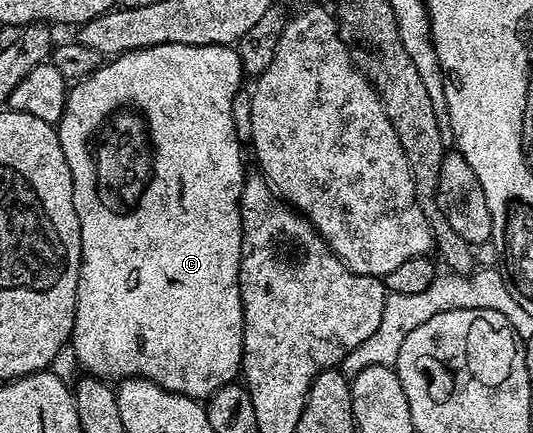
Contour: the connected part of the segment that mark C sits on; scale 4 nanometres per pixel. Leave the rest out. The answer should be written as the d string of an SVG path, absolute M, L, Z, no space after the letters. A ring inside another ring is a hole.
M152 45L149 48L134 49L122 52L115 58L101 64L94 74L84 80L77 80L68 89L68 98L64 101L64 112L60 115L58 131L62 142L62 154L66 154L66 166L70 166L70 178L74 190L74 210L78 214L80 223L80 237L82 238L82 254L80 255L80 277L78 278L78 294L76 295L76 313L72 327L72 344L77 354L79 367L89 376L97 377L109 382L119 382L125 378L139 378L152 380L171 392L189 396L191 400L207 401L219 388L233 383L241 375L244 362L244 311L240 297L240 255L242 254L242 218L240 217L240 195L244 189L246 171L244 160L240 157L240 144L236 141L236 120L232 117L232 107L236 104L236 91L240 88L240 80L244 76L244 67L240 64L240 54L235 47L229 45Z

